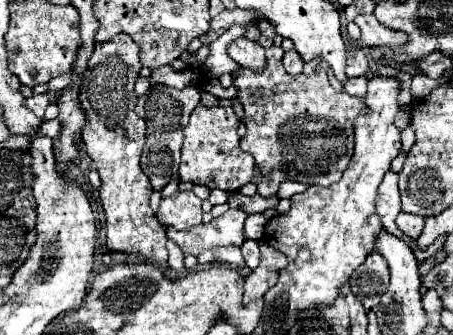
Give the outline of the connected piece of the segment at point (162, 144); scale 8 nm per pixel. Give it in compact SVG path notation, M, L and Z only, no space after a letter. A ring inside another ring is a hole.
M152 84L150 90L138 98L136 114L146 122L146 144L140 158L140 168L148 176L152 190L162 190L170 180L178 178L180 168L180 146L182 146L182 132L186 128L186 120L190 112L200 102L198 88L166 88L162 84Z

